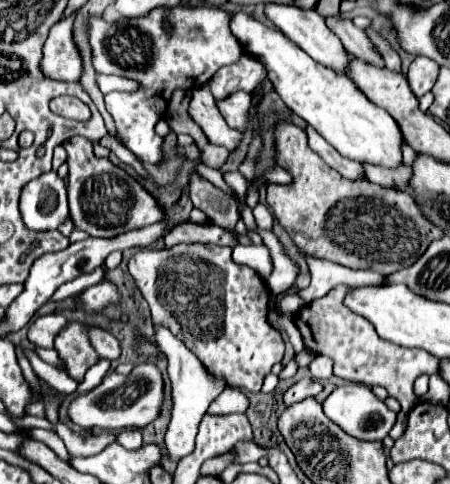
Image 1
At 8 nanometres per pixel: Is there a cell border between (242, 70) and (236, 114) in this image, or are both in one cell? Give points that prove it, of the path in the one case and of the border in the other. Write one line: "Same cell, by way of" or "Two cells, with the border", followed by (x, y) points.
Two cells, with the border (215, 99), (227, 98), (230, 94), (233, 94), (234, 92), (240, 90), (250, 93)

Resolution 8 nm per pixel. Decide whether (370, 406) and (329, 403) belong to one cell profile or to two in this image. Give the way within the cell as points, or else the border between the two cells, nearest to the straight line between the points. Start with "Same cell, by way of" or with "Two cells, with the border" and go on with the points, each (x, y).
Same cell, by way of (350, 403)

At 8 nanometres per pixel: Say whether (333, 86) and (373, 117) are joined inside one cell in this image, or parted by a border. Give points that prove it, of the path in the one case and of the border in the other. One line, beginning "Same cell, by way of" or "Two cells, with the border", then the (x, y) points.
Same cell, by way of (352, 101)

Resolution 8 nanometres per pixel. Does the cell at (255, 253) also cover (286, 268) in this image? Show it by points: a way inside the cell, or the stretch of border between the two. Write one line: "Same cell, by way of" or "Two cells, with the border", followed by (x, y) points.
Two cells, with the border (264, 244), (268, 247), (268, 250), (270, 250), (270, 254), (273, 260), (272, 275), (266, 277)

